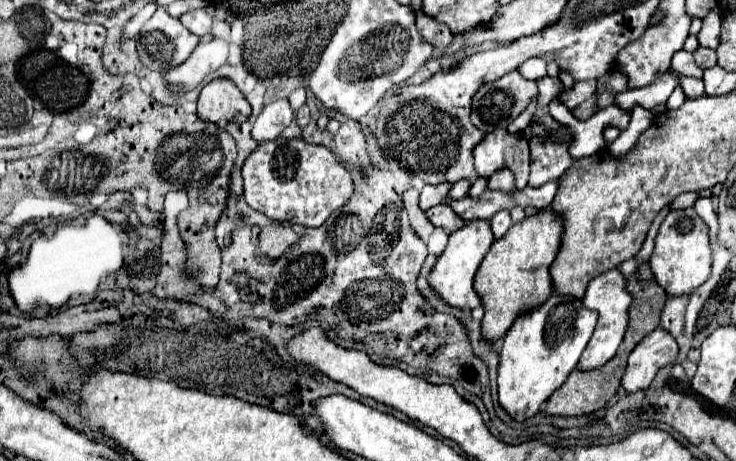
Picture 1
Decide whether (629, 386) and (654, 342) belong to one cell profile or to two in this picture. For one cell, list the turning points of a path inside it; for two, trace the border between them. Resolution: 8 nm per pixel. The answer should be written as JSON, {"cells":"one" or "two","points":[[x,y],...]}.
{"cells":"one","points":[[646,364]]}

